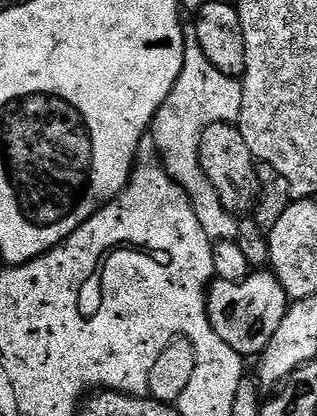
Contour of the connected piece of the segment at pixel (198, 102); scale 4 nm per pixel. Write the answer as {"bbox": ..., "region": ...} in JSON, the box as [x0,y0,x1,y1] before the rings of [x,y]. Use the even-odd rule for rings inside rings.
{"bbox":[149,23,243,243],"region":[[[194,23],[184,24],[183,34],[185,63],[181,63],[181,75],[177,75],[177,83],[173,83],[169,99],[161,103],[157,115],[151,121],[149,135],[157,147],[159,158],[163,160],[164,171],[187,192],[206,237],[213,243],[236,241],[240,220],[221,203],[217,191],[213,191],[213,183],[209,183],[209,175],[205,175],[201,167],[199,148],[205,127],[213,123],[238,122],[243,102],[243,83],[229,75],[221,75],[221,71],[209,63],[205,51],[201,51],[201,43],[197,43],[197,27]]]}

